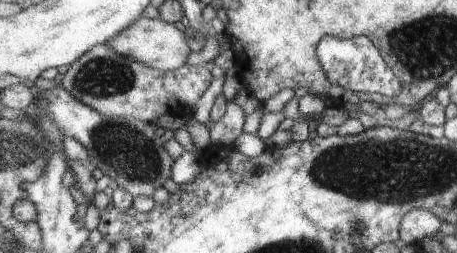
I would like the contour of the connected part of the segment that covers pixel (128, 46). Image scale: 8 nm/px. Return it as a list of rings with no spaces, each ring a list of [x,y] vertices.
[[[143,17],[121,36],[115,37],[108,45],[119,54],[131,57],[152,69],[169,72],[184,68],[190,61],[193,52],[191,52],[189,40],[189,37],[177,25],[162,21],[159,17],[155,19]]]

